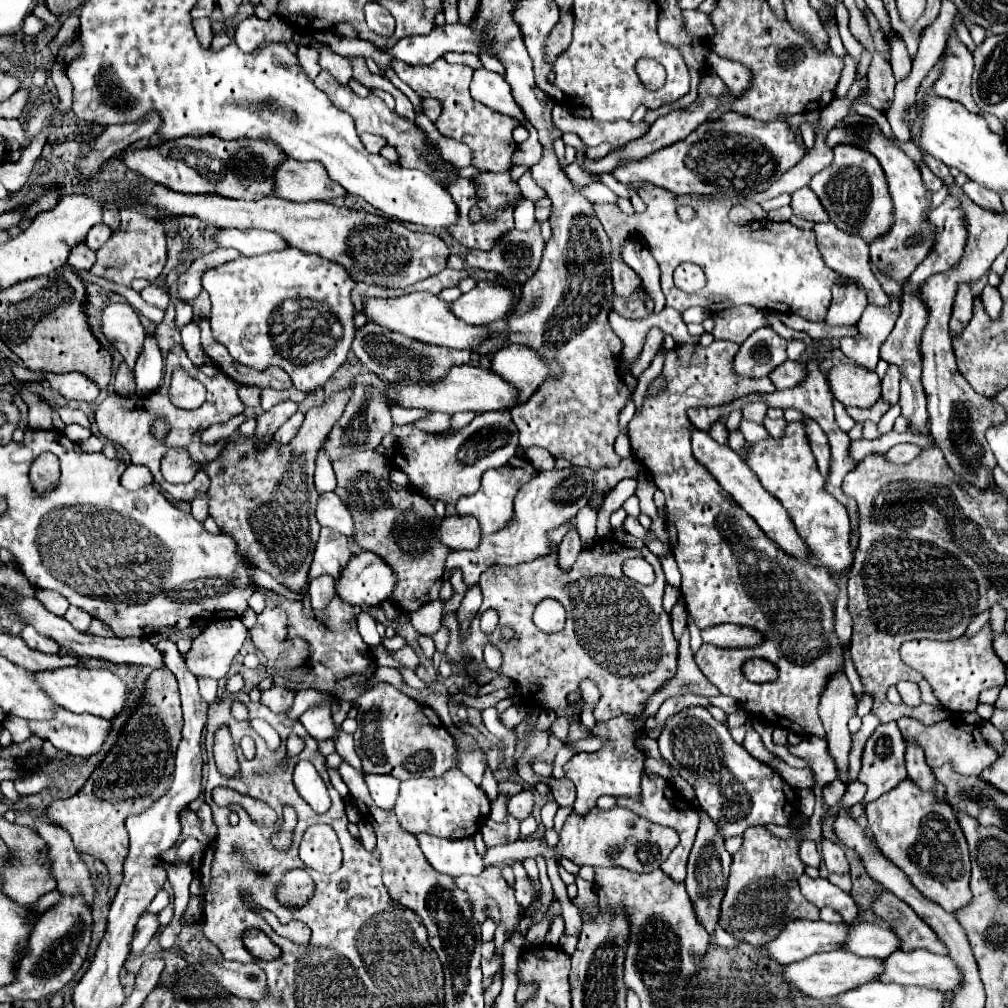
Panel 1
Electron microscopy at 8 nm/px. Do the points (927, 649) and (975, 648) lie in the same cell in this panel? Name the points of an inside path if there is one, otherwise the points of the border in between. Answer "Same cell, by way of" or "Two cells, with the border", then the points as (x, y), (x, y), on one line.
Same cell, by way of (951, 655)

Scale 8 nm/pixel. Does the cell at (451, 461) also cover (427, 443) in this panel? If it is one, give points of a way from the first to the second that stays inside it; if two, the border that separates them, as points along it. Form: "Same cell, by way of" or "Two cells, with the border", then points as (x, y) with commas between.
Same cell, by way of (440, 451)

